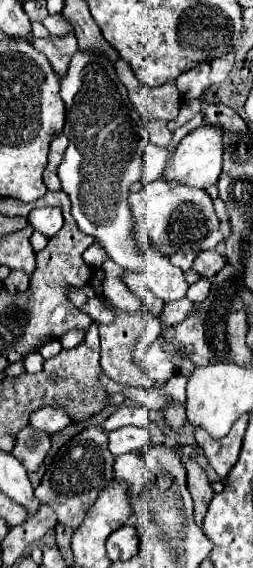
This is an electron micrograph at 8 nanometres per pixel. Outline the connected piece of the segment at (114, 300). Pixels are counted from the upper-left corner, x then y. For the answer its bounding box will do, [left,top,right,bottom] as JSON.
[104,257,142,312]

